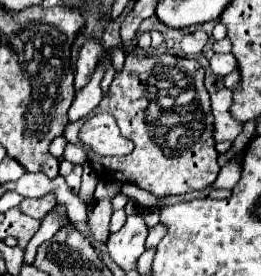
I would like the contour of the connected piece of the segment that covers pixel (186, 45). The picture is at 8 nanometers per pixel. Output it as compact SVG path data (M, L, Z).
M191 31L191 33L187 33L183 39L181 39L181 49L183 49L183 53L187 55L187 57L193 57L193 55L197 55L197 53L201 53L203 51L203 47L207 45L207 41L209 41L209 35L205 33L205 31Z

